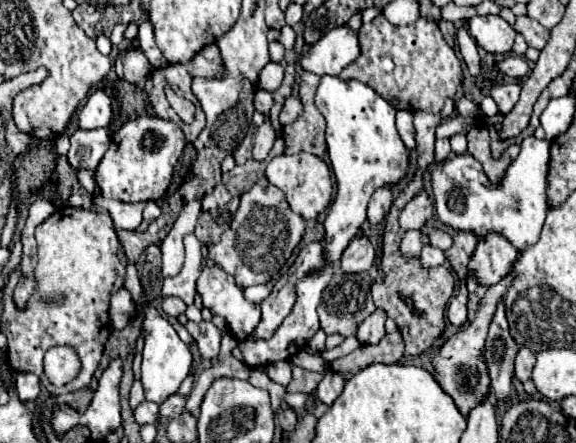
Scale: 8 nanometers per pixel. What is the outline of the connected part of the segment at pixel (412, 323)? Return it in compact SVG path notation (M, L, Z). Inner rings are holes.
M415 175L415 179L399 195L399 199L395 199L389 215L385 217L383 257L381 257L385 277L380 283L372 281L370 284L374 304L379 309L383 309L388 317L394 319L399 331L401 331L403 343L405 343L405 355L421 355L443 333L443 329L445 329L445 307L447 307L447 301L449 301L449 297L453 293L453 285L455 285L453 275L445 267L439 265L439 267L423 269L419 265L419 261L405 261L399 255L399 241L403 237L403 229L399 227L397 217L399 217L399 211L405 207L405 203L411 197L415 197L421 191L421 187L423 187L421 177ZM405 299L409 299L409 303Z

